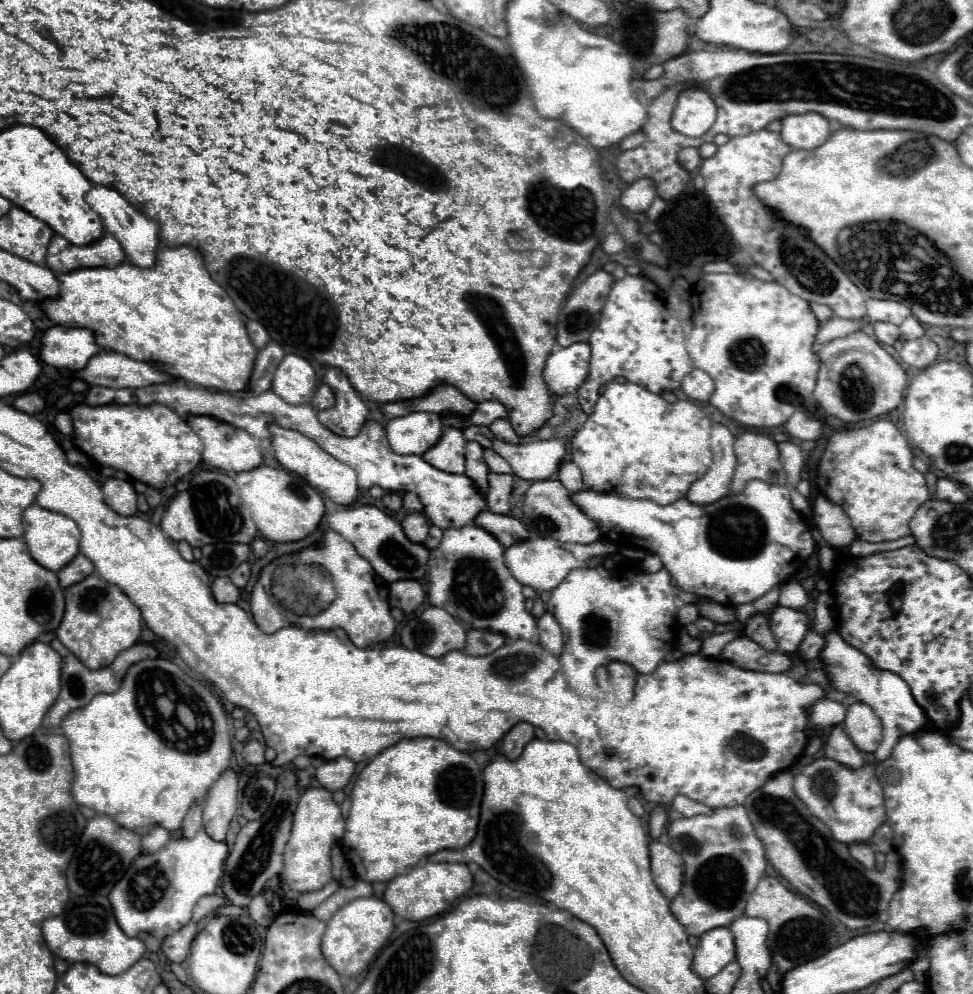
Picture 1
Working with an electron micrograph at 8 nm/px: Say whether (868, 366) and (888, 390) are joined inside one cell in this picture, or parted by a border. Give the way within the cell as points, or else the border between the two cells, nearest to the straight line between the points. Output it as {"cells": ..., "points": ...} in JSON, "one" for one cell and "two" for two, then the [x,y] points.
{"cells":"one","points":[[886,373]]}

